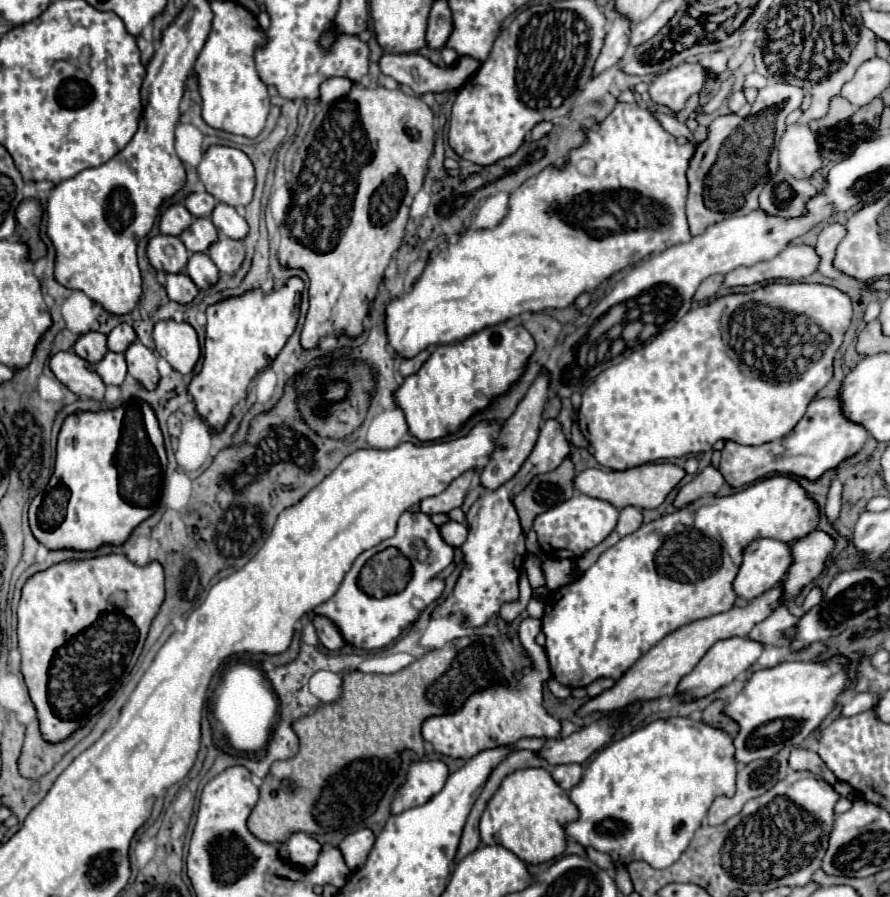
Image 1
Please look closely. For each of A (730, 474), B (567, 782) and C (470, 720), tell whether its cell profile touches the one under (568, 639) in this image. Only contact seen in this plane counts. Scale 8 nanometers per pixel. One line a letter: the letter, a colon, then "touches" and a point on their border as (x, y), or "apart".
A: touches (764, 478)
B: apart
C: touches (547, 660)

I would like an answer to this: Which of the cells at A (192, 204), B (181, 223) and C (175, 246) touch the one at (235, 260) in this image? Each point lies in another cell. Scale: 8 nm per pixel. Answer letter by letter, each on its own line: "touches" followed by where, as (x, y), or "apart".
A: apart
B: apart
C: apart

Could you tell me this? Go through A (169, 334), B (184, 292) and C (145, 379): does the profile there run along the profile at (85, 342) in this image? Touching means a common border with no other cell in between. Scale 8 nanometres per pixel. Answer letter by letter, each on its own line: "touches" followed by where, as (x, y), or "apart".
A: apart
B: apart
C: apart

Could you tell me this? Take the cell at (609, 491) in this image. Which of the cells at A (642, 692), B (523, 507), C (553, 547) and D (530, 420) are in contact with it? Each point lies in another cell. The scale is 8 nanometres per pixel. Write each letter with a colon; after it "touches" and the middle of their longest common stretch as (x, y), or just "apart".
A: apart
B: touches (574, 484)
C: touches (599, 499)
D: apart

